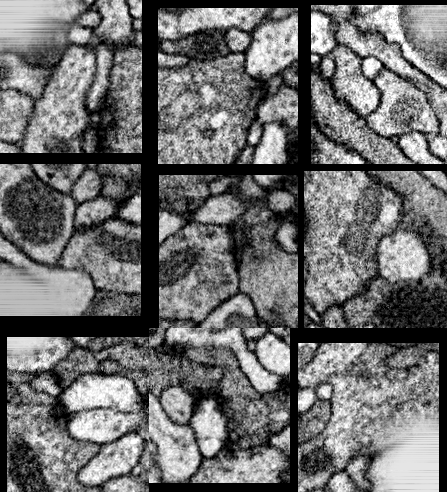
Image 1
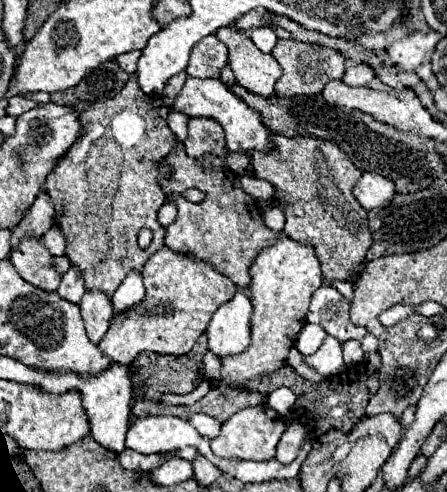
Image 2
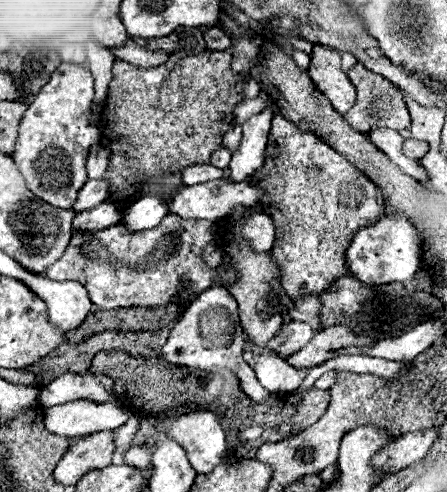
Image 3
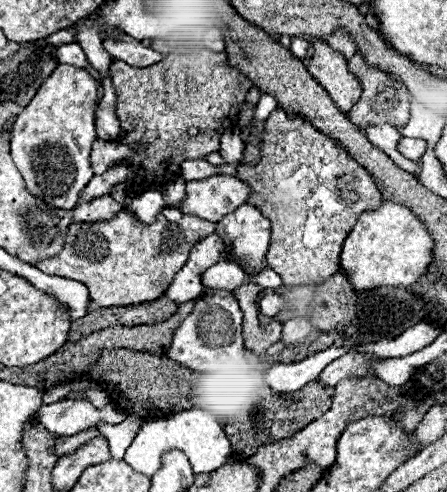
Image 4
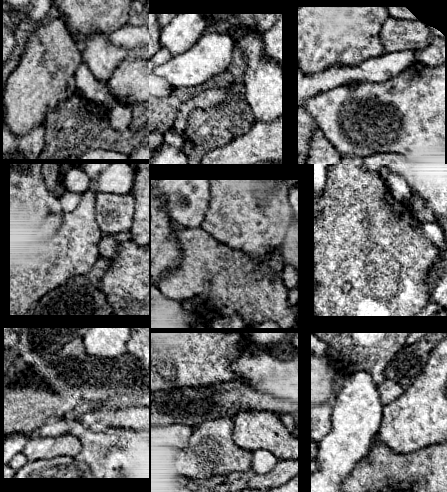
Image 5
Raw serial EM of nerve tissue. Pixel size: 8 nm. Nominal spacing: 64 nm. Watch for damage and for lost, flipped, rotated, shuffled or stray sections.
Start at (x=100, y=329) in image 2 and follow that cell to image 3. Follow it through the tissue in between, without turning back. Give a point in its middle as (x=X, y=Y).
(x=104, y=216)

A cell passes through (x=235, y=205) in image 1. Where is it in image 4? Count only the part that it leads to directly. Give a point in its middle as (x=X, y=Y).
(x=211, y=200)

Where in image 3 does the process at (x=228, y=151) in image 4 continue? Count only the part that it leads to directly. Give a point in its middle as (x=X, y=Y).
(x=233, y=137)

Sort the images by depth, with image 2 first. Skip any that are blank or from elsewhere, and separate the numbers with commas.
2, 5, 1, 3, 4

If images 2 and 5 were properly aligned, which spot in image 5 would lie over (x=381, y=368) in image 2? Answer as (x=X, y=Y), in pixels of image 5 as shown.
(x=43, y=172)

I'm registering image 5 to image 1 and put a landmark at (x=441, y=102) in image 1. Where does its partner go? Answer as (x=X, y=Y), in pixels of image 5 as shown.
(x=194, y=488)

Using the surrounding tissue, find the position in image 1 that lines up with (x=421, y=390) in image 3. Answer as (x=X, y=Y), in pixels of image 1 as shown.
(x=426, y=398)

